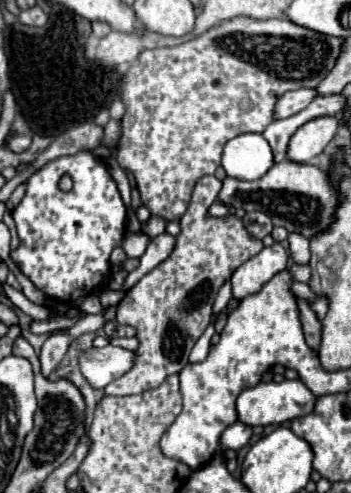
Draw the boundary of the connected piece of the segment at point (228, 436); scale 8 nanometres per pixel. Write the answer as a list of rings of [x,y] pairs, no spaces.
[[[234,422],[234,426],[228,426],[224,430],[220,446],[224,450],[228,450],[228,448],[230,450],[240,450],[242,446],[246,446],[250,442],[250,438],[252,438],[252,428],[242,424],[242,422]]]

